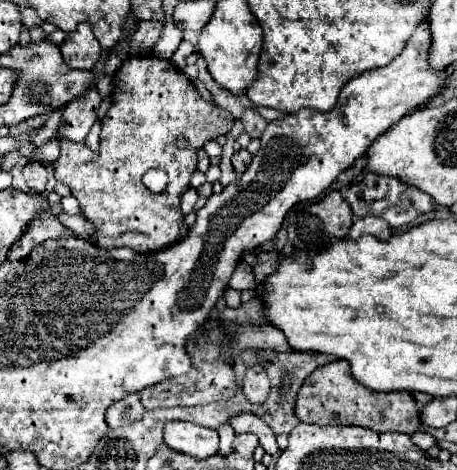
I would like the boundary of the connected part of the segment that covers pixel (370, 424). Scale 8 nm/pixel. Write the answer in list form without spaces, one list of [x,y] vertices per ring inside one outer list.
[[[346,360],[330,362],[316,368],[298,392],[296,416],[308,424],[354,424],[370,428],[374,432],[406,432],[412,434],[420,428],[420,408],[414,396],[406,390],[400,392],[374,392],[354,380],[350,364]]]

